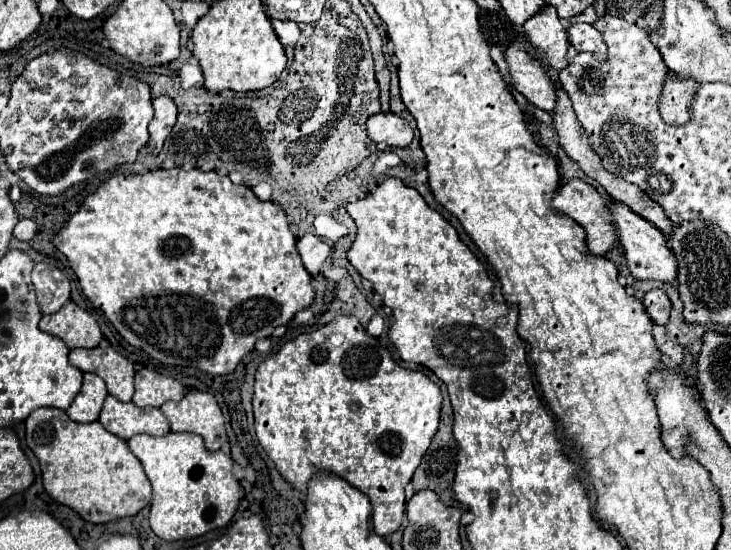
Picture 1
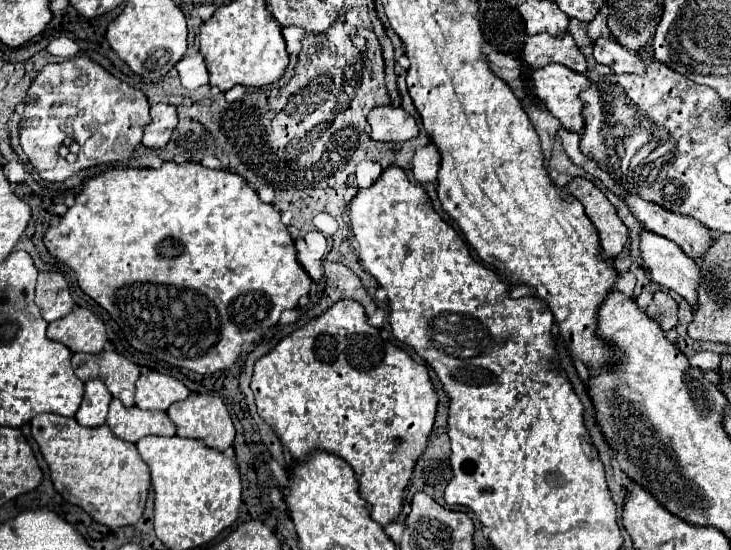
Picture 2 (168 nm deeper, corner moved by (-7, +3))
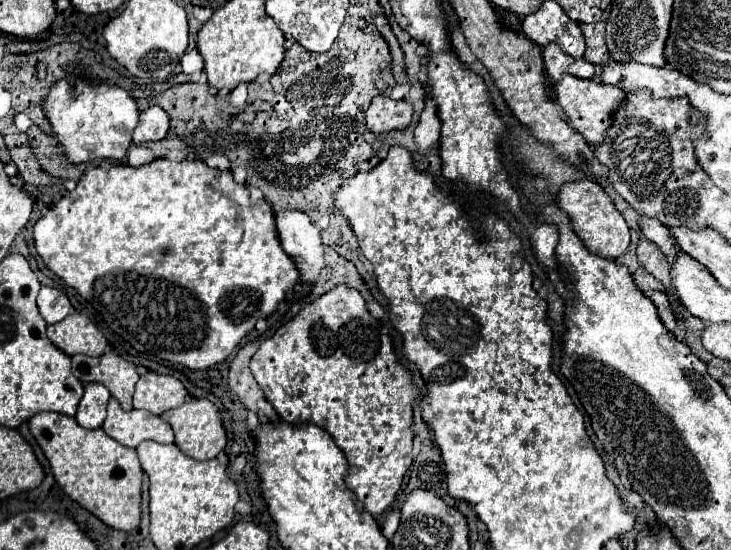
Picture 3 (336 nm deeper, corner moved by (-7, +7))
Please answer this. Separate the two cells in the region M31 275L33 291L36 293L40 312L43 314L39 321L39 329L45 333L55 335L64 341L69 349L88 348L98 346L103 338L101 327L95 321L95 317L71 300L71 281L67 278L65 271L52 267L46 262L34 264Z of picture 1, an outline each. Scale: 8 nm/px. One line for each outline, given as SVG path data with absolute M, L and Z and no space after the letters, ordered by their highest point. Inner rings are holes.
M46 262L35 263L33 269L31 282L43 315L58 311L71 300L71 281L65 271Z
M69 300L52 314L43 315L39 329L64 341L69 349L98 346L103 338L95 317L76 302Z

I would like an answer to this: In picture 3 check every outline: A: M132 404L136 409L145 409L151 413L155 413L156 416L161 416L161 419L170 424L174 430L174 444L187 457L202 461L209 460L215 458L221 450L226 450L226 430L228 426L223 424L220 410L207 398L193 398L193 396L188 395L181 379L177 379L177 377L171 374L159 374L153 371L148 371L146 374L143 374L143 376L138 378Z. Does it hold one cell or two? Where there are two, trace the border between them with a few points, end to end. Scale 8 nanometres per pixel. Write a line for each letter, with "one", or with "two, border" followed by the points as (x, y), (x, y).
A: two, border (188, 395), (177, 407), (170, 407), (161, 416)

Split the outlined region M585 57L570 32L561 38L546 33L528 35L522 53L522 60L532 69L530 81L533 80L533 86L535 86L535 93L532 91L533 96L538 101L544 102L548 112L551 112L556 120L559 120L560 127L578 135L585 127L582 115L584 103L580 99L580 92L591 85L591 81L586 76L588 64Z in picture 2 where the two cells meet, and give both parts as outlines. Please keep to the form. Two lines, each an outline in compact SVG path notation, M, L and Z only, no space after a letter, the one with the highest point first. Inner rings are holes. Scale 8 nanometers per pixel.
M570 32L561 38L546 33L528 35L522 53L522 60L531 69L544 68L555 63L580 74L588 71L585 57Z
M554 63L544 68L532 69L530 81L532 80L533 86L535 86L535 93L532 91L533 96L535 96L538 101L541 100L544 102L548 112L551 112L552 116L554 116L556 120L559 120L560 127L580 135L585 127L585 120L582 115L584 103L580 99L580 92L591 85L591 81L587 78L586 74L571 71L571 69L563 65Z

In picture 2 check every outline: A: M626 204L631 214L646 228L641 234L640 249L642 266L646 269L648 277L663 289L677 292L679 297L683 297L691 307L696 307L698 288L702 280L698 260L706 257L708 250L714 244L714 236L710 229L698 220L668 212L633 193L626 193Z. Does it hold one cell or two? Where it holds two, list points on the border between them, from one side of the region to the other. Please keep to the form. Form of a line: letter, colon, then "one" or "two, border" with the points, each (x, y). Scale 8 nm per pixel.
A: two, border (646, 230), (653, 231), (674, 241), (689, 256), (697, 260)

